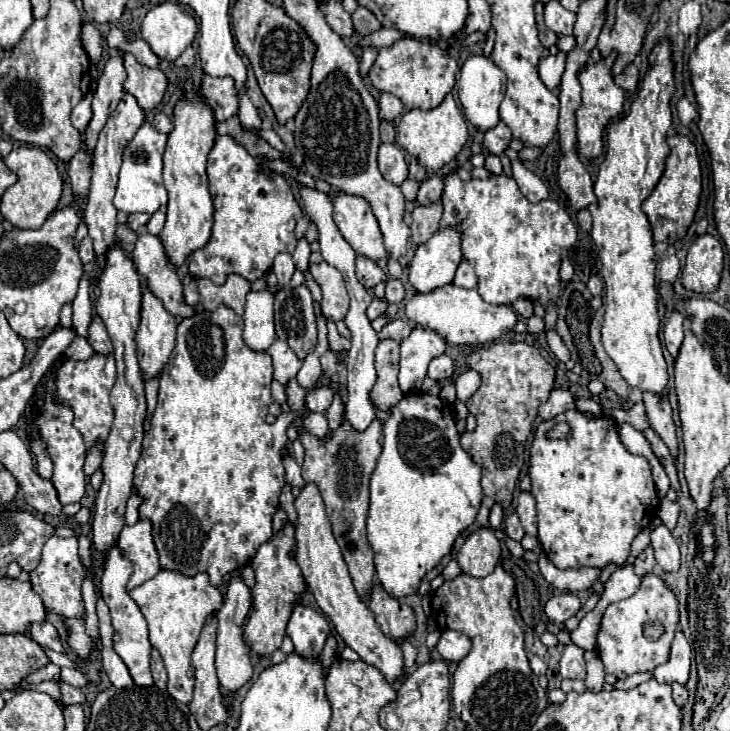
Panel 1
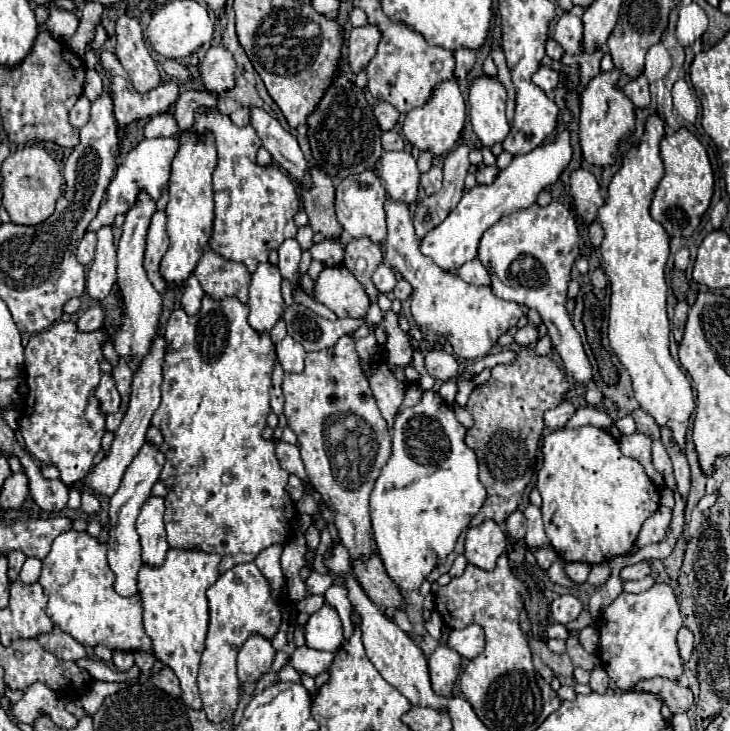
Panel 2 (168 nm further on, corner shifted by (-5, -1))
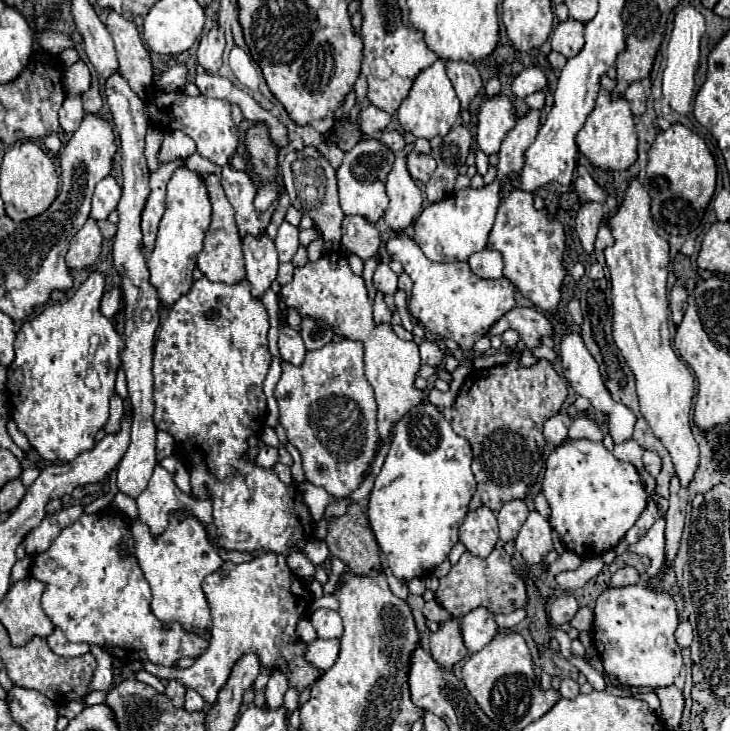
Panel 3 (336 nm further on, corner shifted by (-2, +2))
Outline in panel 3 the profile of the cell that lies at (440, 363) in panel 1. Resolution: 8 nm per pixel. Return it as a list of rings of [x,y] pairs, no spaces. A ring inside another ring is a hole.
[[[423,340],[423,344],[419,346],[421,348],[421,362],[423,364],[429,364],[429,366],[433,366],[433,368],[439,368],[441,364],[443,364],[443,352],[441,352],[441,348],[435,344],[435,342],[427,342],[427,340]]]

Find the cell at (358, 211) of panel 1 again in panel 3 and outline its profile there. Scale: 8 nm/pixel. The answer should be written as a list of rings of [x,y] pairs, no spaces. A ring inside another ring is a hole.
[[[365,138],[363,142],[359,142],[359,146],[355,146],[355,150],[345,154],[343,164],[337,170],[339,202],[343,208],[343,214],[363,216],[371,224],[375,224],[385,214],[389,204],[389,198],[385,194],[385,178],[387,178],[387,170],[391,170],[393,160],[395,160],[395,154],[379,140],[371,140],[371,138]]]

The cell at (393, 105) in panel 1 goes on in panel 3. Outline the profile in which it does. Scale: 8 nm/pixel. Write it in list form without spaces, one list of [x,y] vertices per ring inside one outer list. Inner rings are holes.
[[[369,104],[369,106],[365,106],[365,108],[361,110],[359,122],[361,122],[363,132],[365,132],[367,136],[375,136],[375,134],[379,134],[381,130],[387,128],[387,124],[391,122],[391,114],[387,114],[385,110]]]

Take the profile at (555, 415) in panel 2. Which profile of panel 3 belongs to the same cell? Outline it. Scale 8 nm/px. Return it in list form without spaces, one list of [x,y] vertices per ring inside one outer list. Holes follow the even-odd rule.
[[[559,412],[559,414],[551,416],[551,418],[547,418],[545,424],[543,424],[543,434],[545,434],[547,442],[559,446],[559,442],[563,442],[567,438],[569,424],[571,424],[571,418],[565,412]]]

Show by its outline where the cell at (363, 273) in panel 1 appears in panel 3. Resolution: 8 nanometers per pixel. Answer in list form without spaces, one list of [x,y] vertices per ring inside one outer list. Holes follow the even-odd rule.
[[[379,264],[373,274],[373,284],[383,294],[395,294],[397,292],[397,274],[389,268],[389,264]]]

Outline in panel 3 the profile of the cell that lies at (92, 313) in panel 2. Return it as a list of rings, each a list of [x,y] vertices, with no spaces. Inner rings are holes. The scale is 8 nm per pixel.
[[[111,290],[111,292],[105,292],[103,298],[101,298],[101,314],[107,316],[107,318],[113,318],[121,308],[121,290]]]

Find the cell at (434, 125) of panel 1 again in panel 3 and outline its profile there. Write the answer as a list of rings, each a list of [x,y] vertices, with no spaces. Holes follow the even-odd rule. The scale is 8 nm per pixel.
[[[437,60],[433,66],[425,68],[417,78],[415,84],[411,88],[411,94],[403,100],[397,118],[399,124],[405,132],[411,132],[415,138],[435,138],[435,136],[445,136],[451,126],[457,122],[459,118],[459,98],[445,74],[445,64],[443,60]]]

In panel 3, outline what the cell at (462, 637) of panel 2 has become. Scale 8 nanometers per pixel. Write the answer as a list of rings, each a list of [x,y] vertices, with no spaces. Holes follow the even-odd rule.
[[[477,608],[461,618],[461,636],[471,654],[479,652],[485,644],[489,644],[495,632],[497,624],[485,608]]]

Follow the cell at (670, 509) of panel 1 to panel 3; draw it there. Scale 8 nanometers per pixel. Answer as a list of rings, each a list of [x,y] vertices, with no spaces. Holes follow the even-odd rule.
[[[645,450],[643,454],[643,464],[645,464],[645,470],[651,474],[651,476],[657,476],[661,472],[661,458],[657,452],[653,450]]]

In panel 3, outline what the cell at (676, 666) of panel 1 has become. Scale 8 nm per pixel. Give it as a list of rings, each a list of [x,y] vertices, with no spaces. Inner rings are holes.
[[[681,622],[677,632],[675,632],[675,638],[677,638],[677,644],[681,648],[689,648],[691,646],[691,640],[693,640],[693,628],[689,622]]]

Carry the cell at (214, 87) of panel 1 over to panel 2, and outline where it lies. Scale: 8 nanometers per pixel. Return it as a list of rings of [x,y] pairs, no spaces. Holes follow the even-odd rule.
[[[212,45],[206,51],[198,69],[202,73],[206,89],[216,95],[220,91],[228,91],[234,87],[234,67],[236,61],[232,53],[222,45]]]

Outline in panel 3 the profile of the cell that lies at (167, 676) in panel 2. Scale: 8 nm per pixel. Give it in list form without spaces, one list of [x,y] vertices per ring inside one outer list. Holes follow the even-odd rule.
[[[169,680],[165,694],[171,698],[171,702],[175,702],[175,706],[183,708],[183,700],[185,700],[185,686],[179,680]]]

